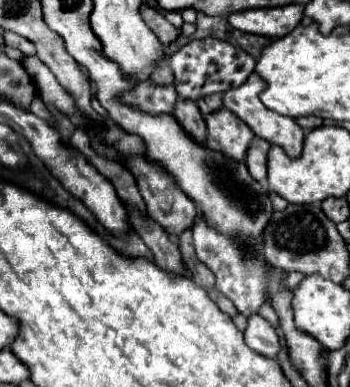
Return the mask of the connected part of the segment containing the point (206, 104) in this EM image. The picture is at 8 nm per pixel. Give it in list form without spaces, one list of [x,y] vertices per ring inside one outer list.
[[[215,94],[215,96],[205,96],[203,100],[197,100],[197,106],[203,114],[211,114],[211,112],[217,112],[221,106],[223,106],[223,100],[221,100],[221,94]]]

